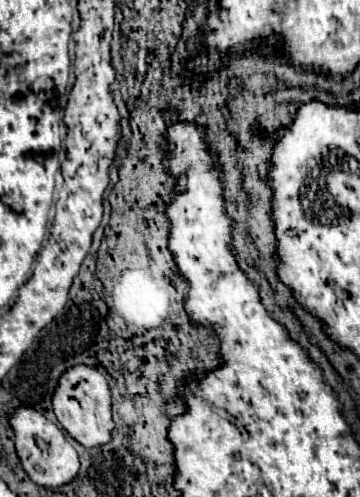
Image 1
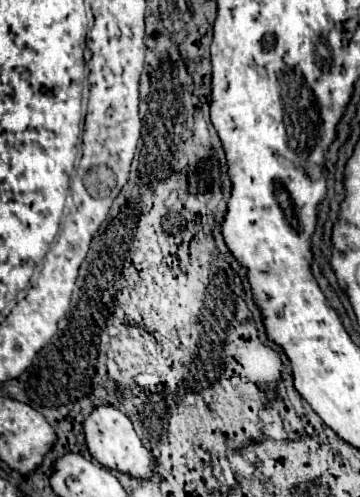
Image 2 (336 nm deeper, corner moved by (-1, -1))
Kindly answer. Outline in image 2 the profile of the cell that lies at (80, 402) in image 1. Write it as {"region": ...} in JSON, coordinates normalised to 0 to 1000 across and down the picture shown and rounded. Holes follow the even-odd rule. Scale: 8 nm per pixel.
{"region":[[[283,813],[256,825],[256,833],[233,845],[233,877],[239,877],[239,901],[261,926],[272,926],[283,938],[306,946],[356,950],[378,962],[411,962],[428,942],[428,926],[411,913],[411,905],[394,897],[383,873],[367,861],[367,849],[344,829],[333,829],[311,813]]]}

